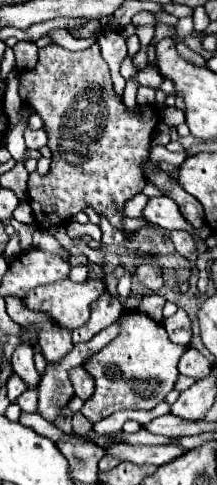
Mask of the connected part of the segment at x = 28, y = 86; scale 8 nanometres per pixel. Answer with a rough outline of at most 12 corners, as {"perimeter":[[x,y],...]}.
{"perimeter":[[97,43],[39,49],[19,93],[53,153],[37,227],[91,207],[123,231],[159,125]]}

